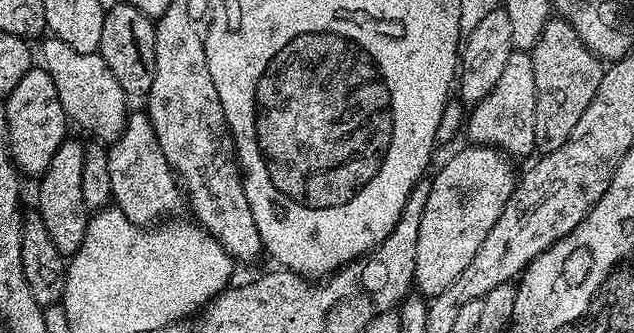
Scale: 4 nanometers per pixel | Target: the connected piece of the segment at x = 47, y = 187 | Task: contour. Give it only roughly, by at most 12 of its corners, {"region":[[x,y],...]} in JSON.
{"region":[[69,136],[39,175],[36,206],[54,248],[82,248],[85,143]]}

